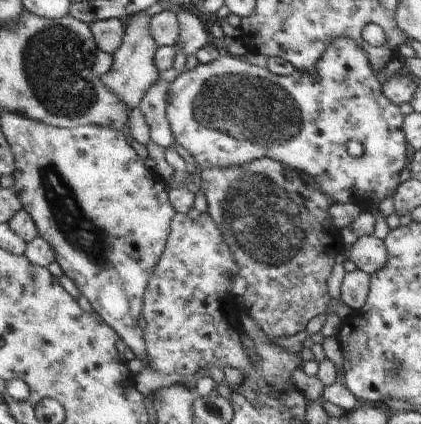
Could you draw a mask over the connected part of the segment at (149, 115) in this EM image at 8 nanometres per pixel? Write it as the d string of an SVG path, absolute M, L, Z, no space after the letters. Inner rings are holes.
M158 82L148 90L148 96L144 96L144 104L140 106L140 112L150 128L152 142L158 144L162 150L168 150L176 146L174 134L170 130L168 118L166 118L166 102L168 102L168 82Z

